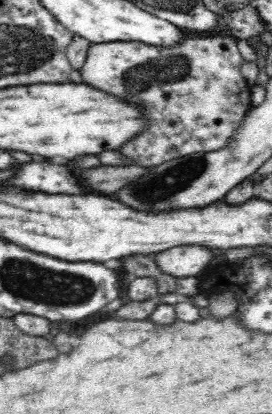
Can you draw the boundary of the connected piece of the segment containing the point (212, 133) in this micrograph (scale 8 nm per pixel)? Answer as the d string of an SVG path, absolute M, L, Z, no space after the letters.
M189 37L175 43L173 47L155 47L137 41L113 41L113 43L92 44L87 53L81 78L83 83L117 97L123 103L137 105L143 109L147 127L133 139L115 149L129 167L149 167L171 161L192 153L221 150L242 124L243 118L252 108L251 88L241 74L243 58L234 37Z

